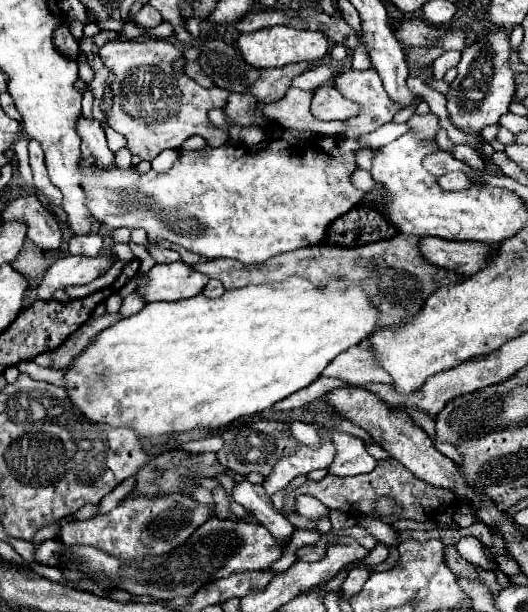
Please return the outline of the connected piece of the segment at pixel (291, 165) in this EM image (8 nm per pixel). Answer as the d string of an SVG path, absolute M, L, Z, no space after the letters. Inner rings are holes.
M345 70L335 76L333 86L349 100L355 100L363 106L359 116L347 120L347 132L341 136L319 136L313 132L297 134L293 130L285 130L281 126L273 126L271 142L269 130L261 144L257 146L207 146L201 152L181 152L173 168L165 174L147 172L143 176L137 174L135 168L129 172L111 168L99 170L93 166L93 158L81 160L83 188L87 192L87 208L89 212L109 226L121 228L145 228L151 240L169 240L175 242L203 258L235 258L243 264L259 264L277 254L291 252L303 246L317 244L325 238L329 224L349 212L363 196L361 190L353 188L349 176L357 168L355 150L365 148L357 142L361 134L373 132L379 126L391 122L399 106L387 98L383 90L381 78L375 70Z

